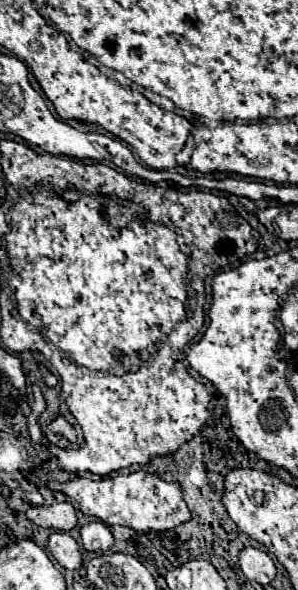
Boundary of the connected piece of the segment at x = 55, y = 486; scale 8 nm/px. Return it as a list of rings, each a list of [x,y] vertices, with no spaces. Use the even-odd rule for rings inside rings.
[[[135,471],[131,475],[115,475],[113,479],[91,481],[73,479],[69,483],[47,483],[51,491],[61,491],[79,503],[83,515],[101,519],[105,525],[125,525],[135,531],[167,531],[191,519],[191,511],[183,499],[183,489],[175,481],[165,481],[157,473]]]

